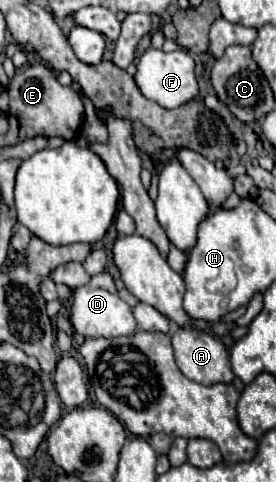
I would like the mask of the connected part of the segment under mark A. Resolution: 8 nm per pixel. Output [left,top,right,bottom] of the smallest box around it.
[172,327,234,383]

